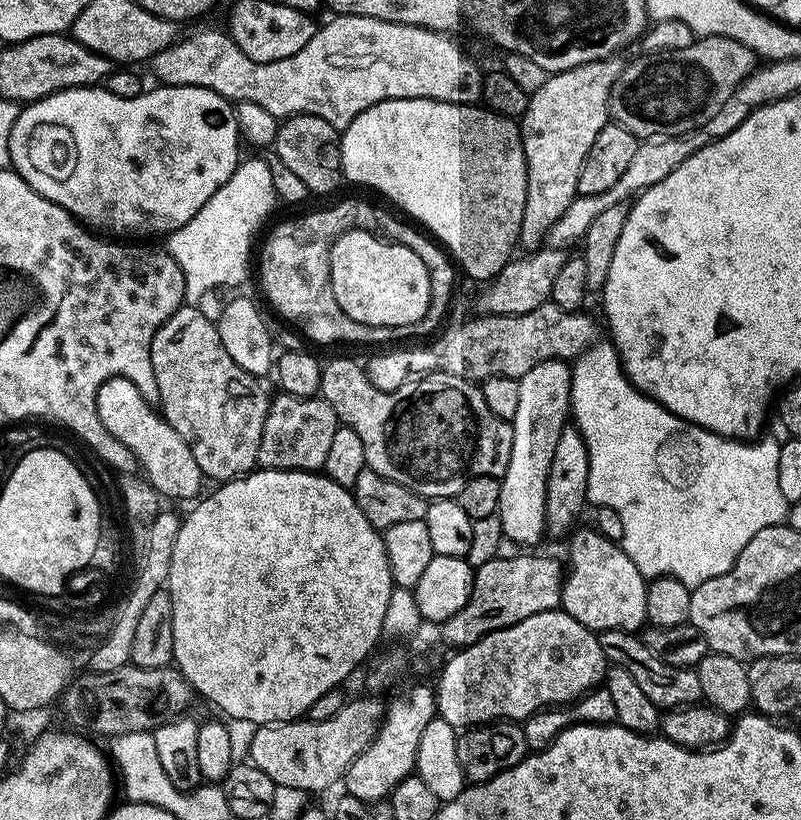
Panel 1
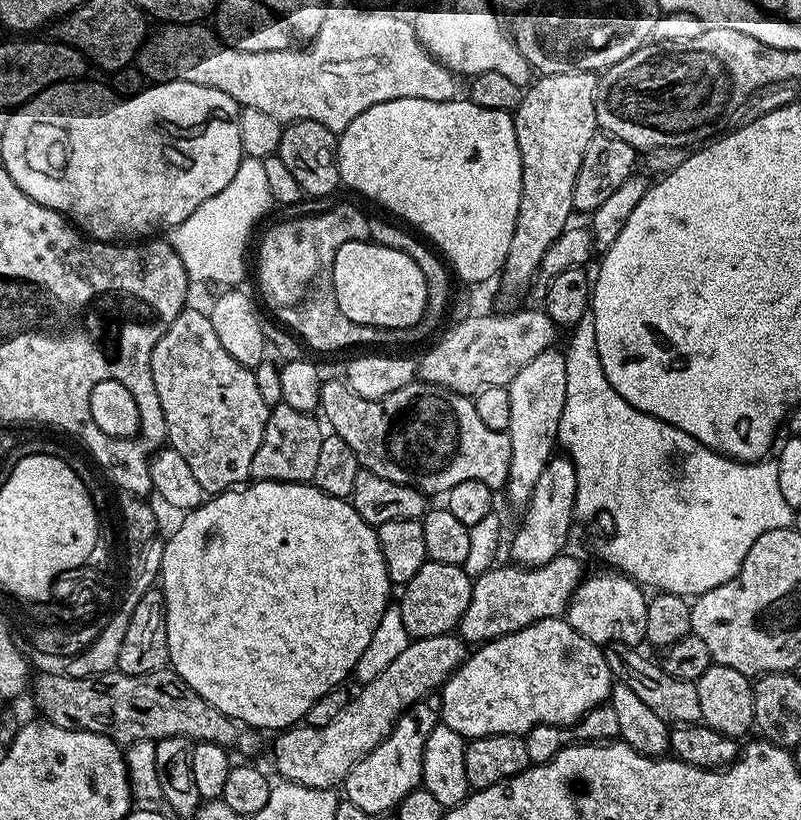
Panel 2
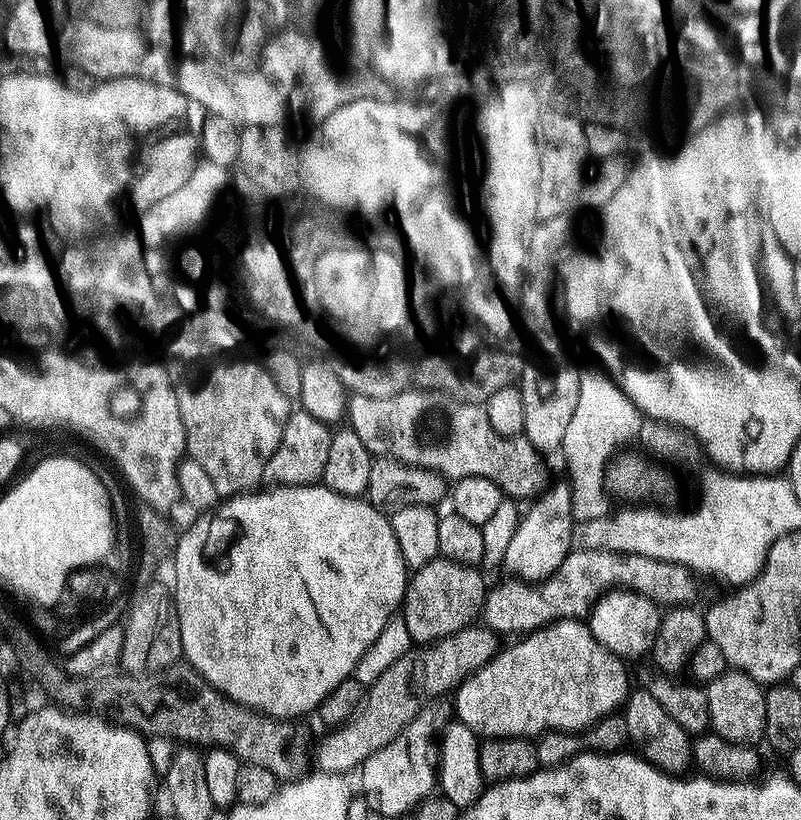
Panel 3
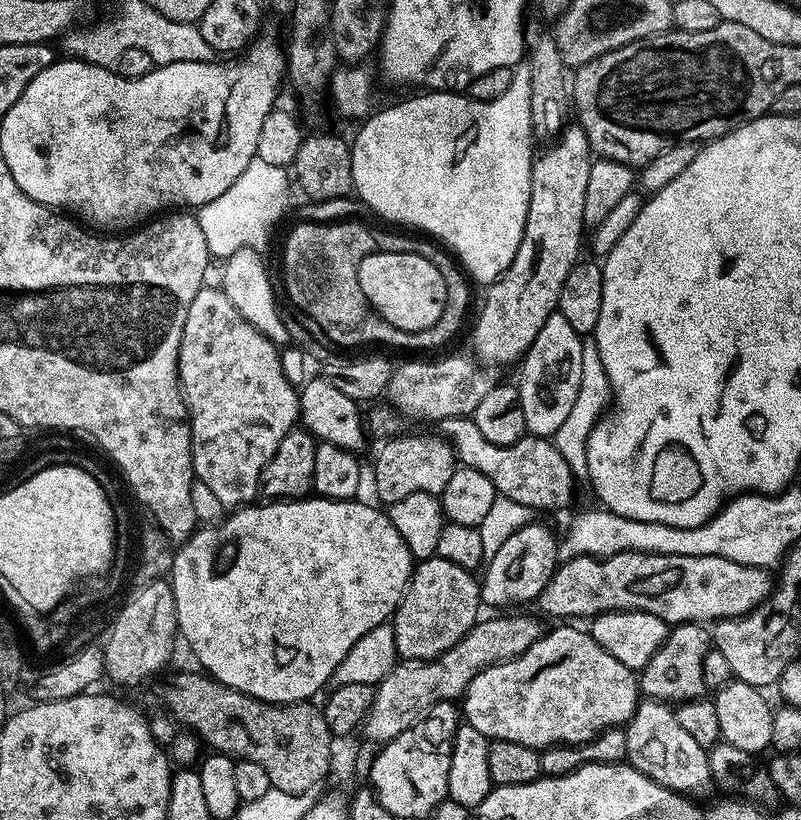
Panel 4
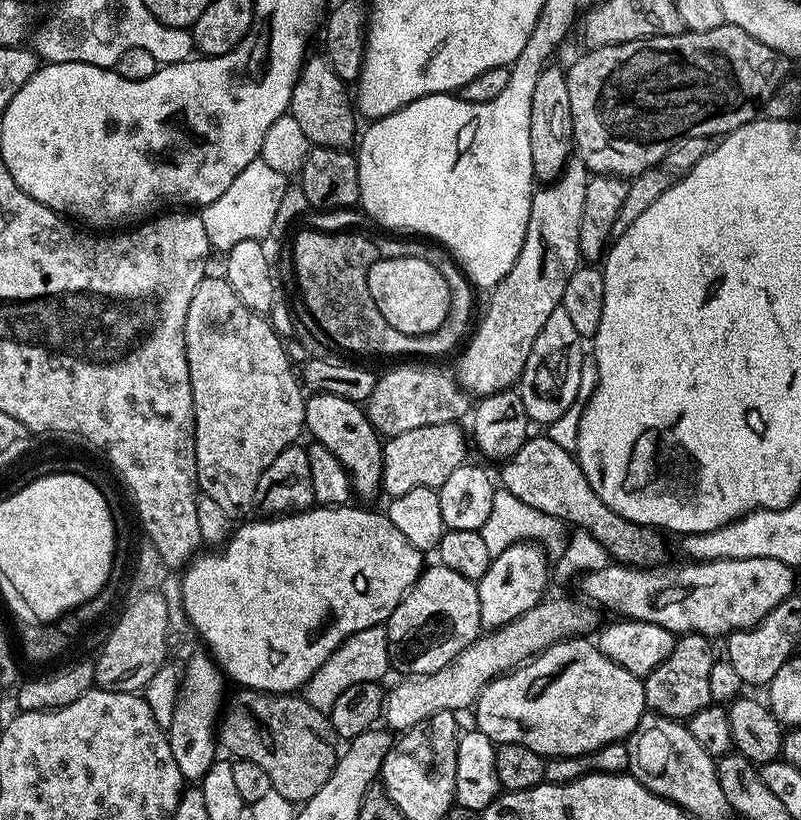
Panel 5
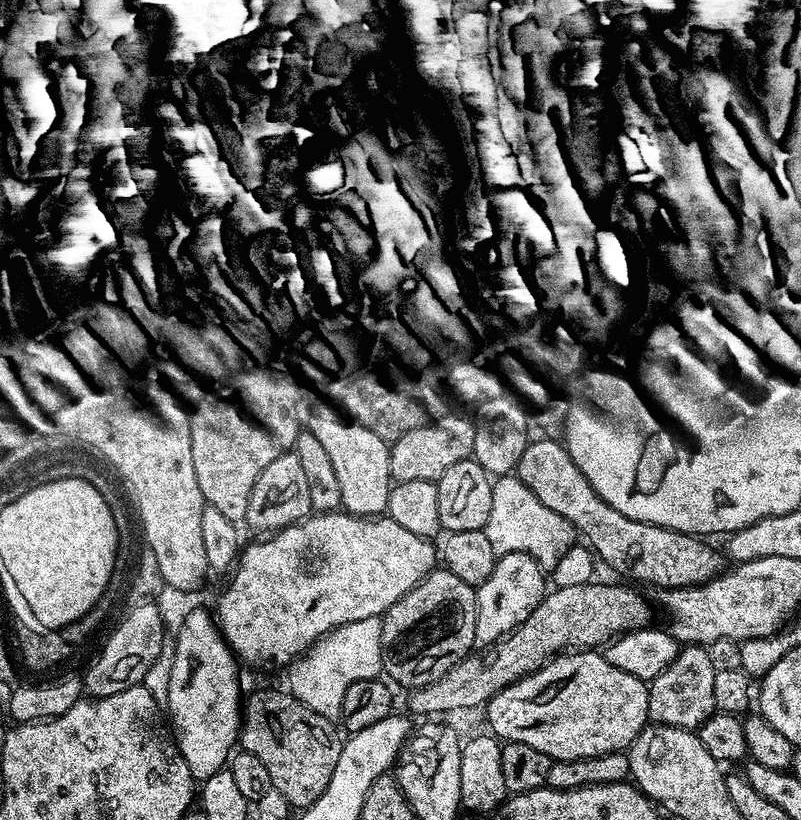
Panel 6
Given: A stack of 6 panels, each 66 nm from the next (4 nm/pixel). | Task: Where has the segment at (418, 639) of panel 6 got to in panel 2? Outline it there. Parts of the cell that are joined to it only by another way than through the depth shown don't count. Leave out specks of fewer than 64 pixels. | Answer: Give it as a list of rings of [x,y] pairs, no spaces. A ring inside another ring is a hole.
[[[429,560],[422,566],[422,570],[418,570],[418,574],[414,574],[414,578],[410,578],[408,584],[403,585],[404,597],[398,601],[409,633],[419,638],[452,632],[470,606],[473,583],[473,577],[461,565]]]

